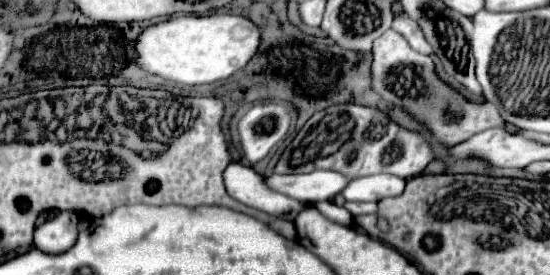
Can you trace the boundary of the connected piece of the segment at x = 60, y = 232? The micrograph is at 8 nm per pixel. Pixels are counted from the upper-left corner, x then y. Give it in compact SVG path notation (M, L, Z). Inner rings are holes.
M61 212L53 220L35 228L35 248L41 248L47 254L59 254L69 250L77 240L77 214Z

